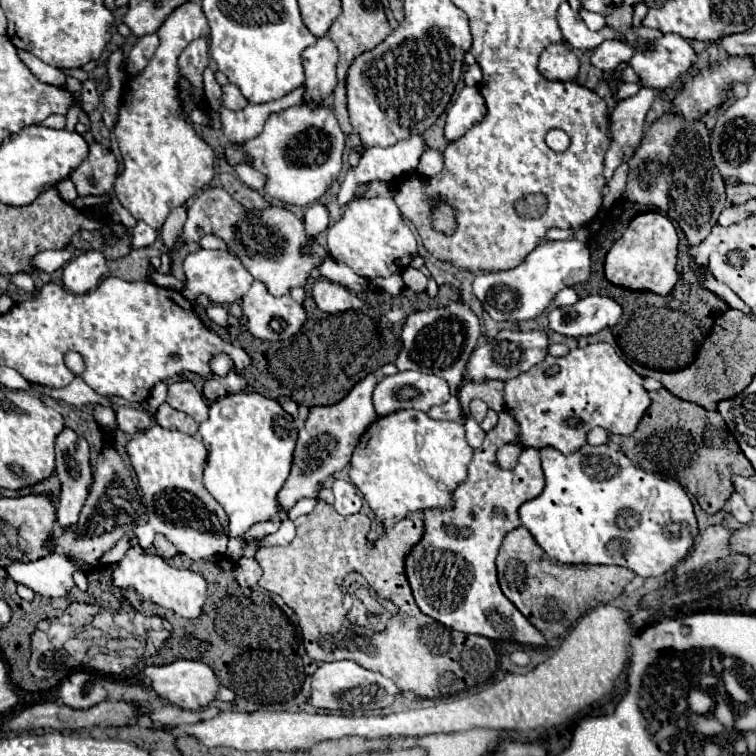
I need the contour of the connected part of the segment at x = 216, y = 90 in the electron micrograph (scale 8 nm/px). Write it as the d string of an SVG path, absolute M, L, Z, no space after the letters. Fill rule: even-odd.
M212 68L204 70L204 100L212 110L220 110L222 108L222 90L220 84L214 78Z

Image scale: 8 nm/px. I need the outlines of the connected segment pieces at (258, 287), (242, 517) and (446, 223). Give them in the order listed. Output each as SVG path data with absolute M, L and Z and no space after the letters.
M260 280L252 282L248 294L240 300L242 312L248 318L250 332L260 340L286 340L294 336L306 322L302 304L286 296L272 296Z
M238 392L210 406L210 418L200 424L198 434L208 448L204 488L224 508L230 520L230 536L244 534L260 520L278 518L282 512L278 492L290 474L292 452L298 438L294 418L284 412L276 400Z
M442 204L436 212L434 212L434 228L440 232L454 232L454 214L452 208L448 204Z

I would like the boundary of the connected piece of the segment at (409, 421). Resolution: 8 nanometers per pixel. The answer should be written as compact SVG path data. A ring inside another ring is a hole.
M398 410L394 414L378 418L364 432L350 462L350 480L358 486L368 506L376 512L376 518L384 526L392 526L400 518L406 518L410 512L418 512L424 508L440 508L440 506L450 508L452 506L450 494L468 476L470 458L472 458L472 448L466 442L462 422L434 420L418 410Z

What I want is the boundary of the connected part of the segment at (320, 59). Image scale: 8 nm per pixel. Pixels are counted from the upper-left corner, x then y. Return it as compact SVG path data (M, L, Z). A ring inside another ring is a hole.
M328 36L318 38L314 46L308 46L302 52L302 66L306 74L304 98L308 104L320 104L320 100L336 88L336 64L338 50Z

